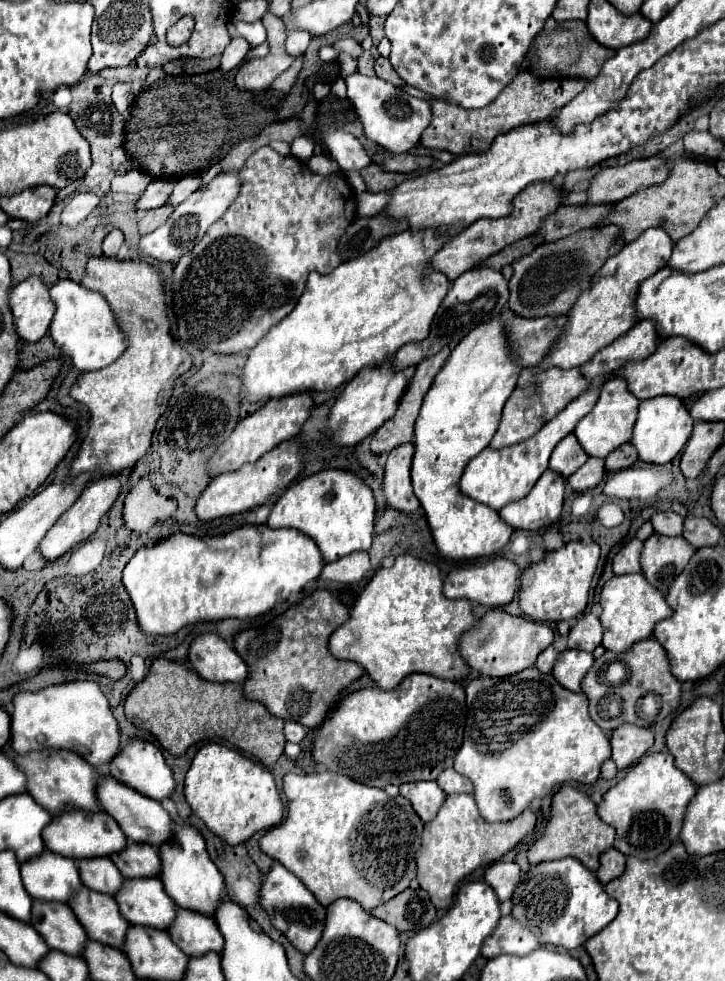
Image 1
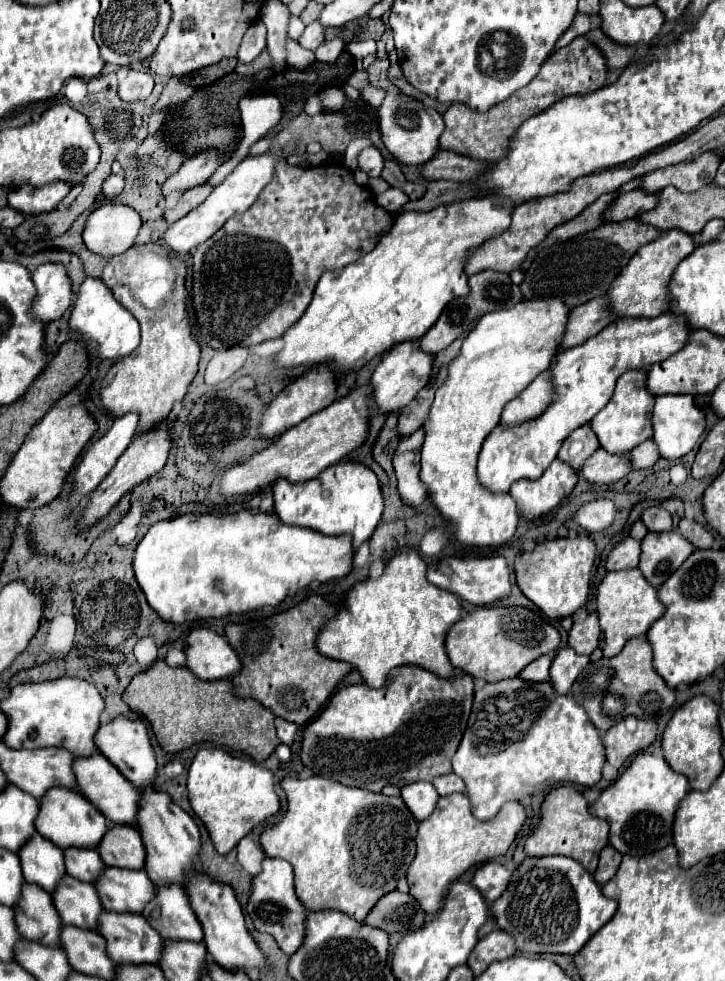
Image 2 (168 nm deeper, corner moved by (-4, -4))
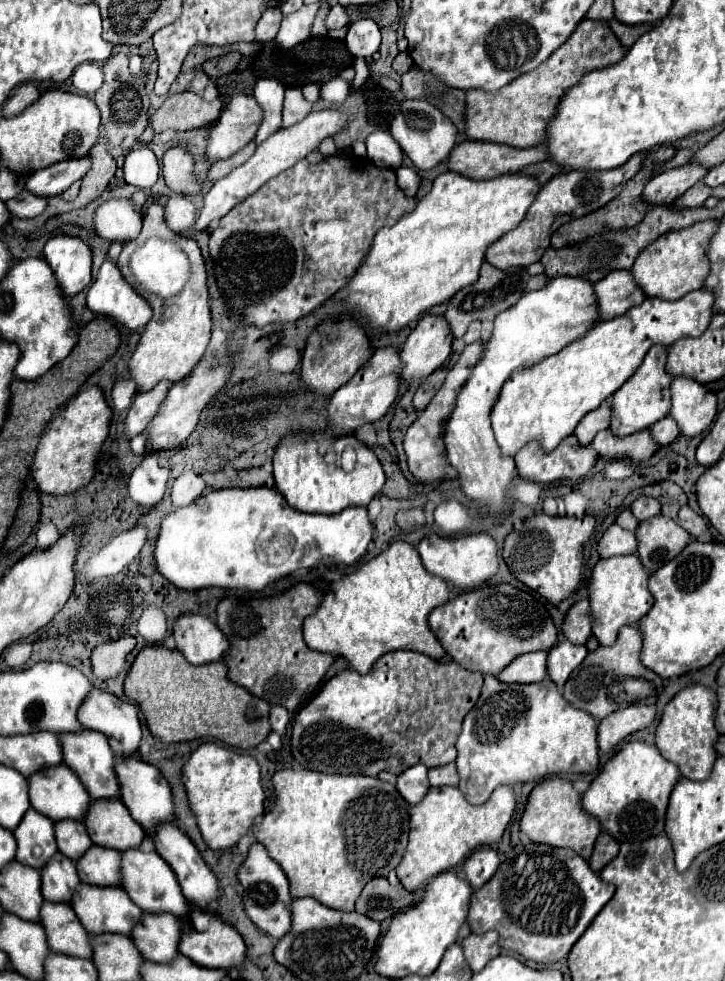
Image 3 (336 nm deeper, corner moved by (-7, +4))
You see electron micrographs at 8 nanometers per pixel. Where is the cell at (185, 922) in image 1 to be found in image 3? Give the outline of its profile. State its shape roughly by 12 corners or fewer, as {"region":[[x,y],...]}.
{"region":[[121,851],[121,887],[143,911],[189,915],[155,851]]}

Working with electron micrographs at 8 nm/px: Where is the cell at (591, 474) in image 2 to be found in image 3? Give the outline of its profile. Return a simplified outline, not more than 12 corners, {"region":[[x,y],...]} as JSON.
{"region":[[599,431],[591,443],[601,457],[647,461],[659,449],[651,431],[615,437]]}

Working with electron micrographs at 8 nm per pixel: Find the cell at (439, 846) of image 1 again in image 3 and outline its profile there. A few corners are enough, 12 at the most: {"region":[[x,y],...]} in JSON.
{"region":[[431,787],[395,869],[407,891],[497,843],[515,797]]}

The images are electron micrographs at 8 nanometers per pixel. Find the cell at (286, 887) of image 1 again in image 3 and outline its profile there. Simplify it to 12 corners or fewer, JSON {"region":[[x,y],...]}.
{"region":[[253,843],[239,867],[249,919],[281,939],[291,927],[289,881]]}

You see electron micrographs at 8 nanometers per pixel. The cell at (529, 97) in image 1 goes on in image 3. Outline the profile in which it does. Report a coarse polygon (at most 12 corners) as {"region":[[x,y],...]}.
{"region":[[583,19],[531,73],[467,91],[467,139],[545,143],[561,97],[623,59],[607,21]]}

